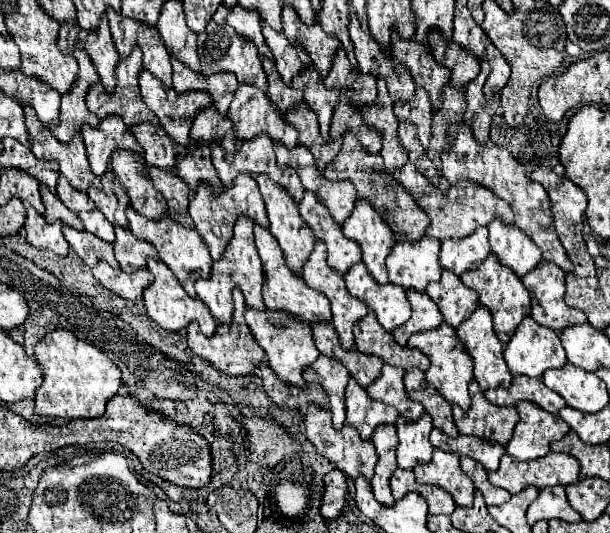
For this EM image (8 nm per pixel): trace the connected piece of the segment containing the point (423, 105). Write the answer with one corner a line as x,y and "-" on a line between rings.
416,88
414,100
406,106
394,104
394,116
398,122
412,122
418,132
418,140
424,150
428,150
430,144
430,126
432,126
432,112
430,112
430,102
426,92
422,88

